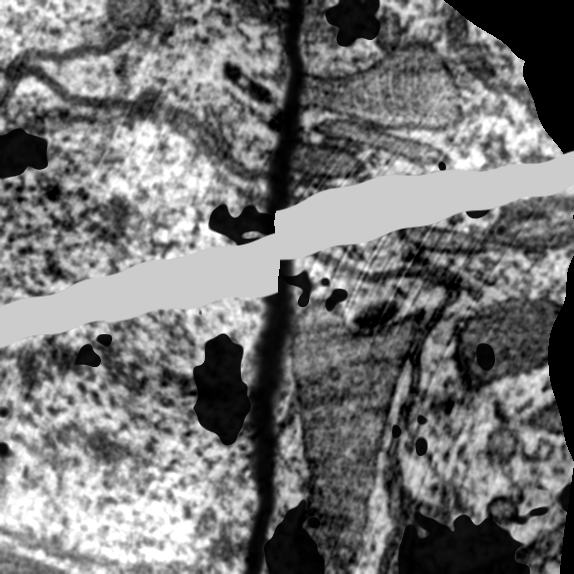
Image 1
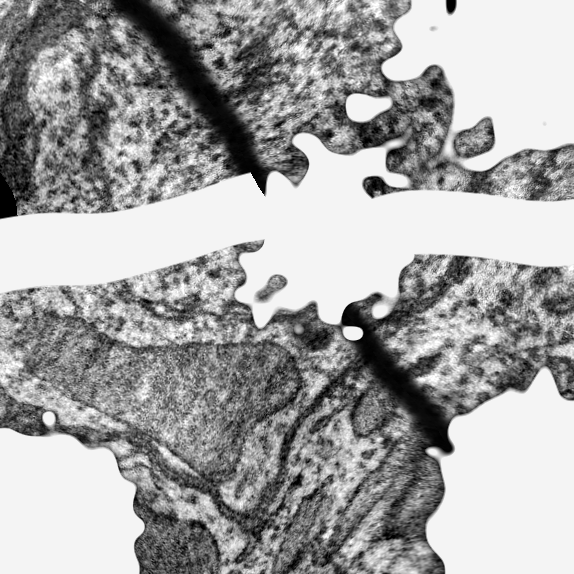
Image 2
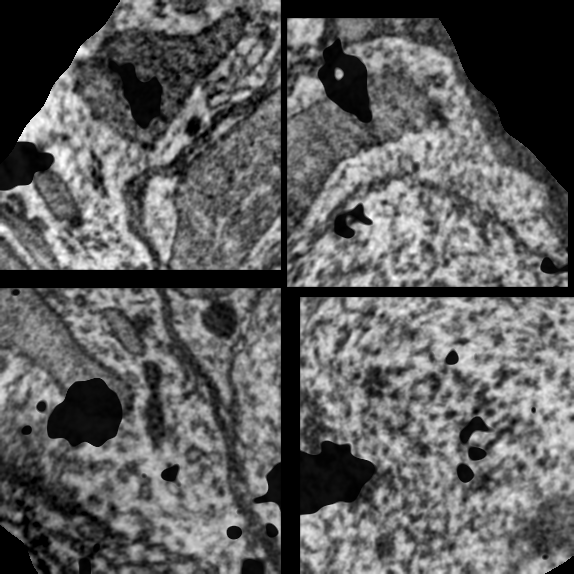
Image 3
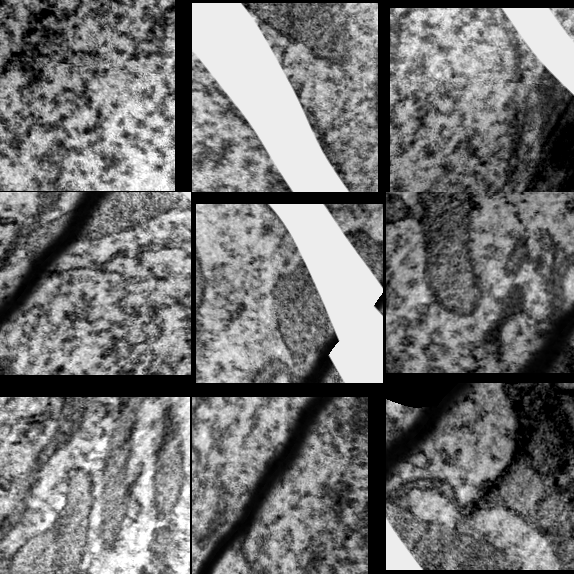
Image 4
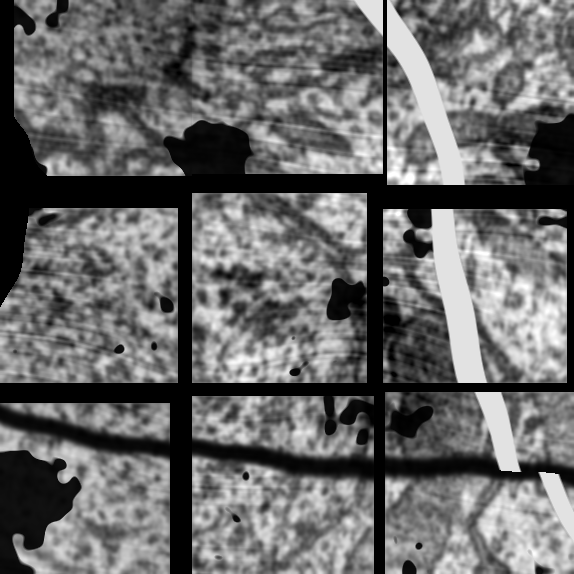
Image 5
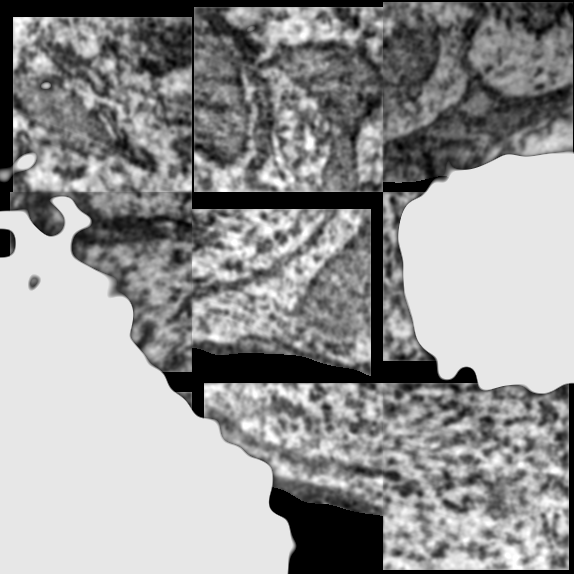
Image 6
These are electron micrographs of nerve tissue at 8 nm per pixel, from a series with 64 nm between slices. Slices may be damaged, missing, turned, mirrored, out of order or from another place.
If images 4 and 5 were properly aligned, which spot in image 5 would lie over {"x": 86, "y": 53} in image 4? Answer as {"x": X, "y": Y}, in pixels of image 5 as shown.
{"x": 201, "y": 434}

